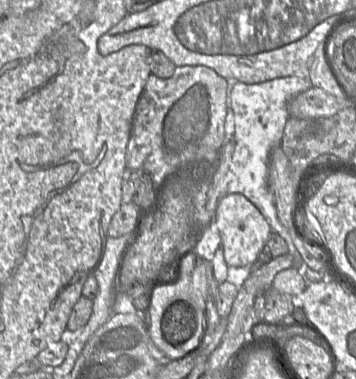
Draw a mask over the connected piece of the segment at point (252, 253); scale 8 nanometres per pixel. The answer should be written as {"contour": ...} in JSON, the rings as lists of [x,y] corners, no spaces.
{"contour":[[[240,193],[227,194],[221,199],[216,210],[215,223],[221,236],[225,261],[237,272],[236,277],[240,277],[238,270],[246,270],[258,260],[272,229],[258,208]]]}

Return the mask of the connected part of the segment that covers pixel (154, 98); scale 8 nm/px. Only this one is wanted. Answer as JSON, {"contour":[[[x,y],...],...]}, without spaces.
{"contour":[[[202,65],[176,66],[173,75],[167,79],[150,74],[133,117],[126,151],[127,169],[146,171],[150,174],[155,189],[159,190],[166,179],[188,166],[189,174],[186,175],[186,183],[200,192],[203,183],[213,176],[220,150],[227,141],[225,132],[227,88],[228,82],[225,78],[219,76],[213,69]]]}

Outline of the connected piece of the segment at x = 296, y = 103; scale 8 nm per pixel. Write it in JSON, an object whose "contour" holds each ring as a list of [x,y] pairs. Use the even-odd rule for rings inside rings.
{"contour":[[[314,86],[298,94],[288,103],[289,116],[299,119],[330,117],[339,110],[340,104],[336,97]]]}

